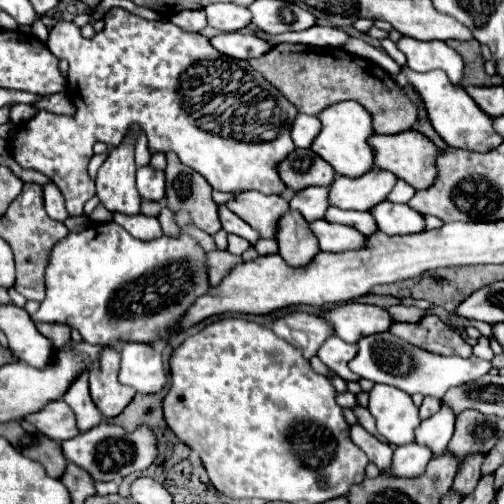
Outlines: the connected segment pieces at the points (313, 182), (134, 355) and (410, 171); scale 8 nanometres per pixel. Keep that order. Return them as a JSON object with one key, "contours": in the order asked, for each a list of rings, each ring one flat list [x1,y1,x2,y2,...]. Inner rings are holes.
{"contours":[[[299,148,277,164,277,172,283,184,295,192,309,186,329,186,335,178,335,170,329,168,325,160,321,160,313,150]],[[141,342,123,344,119,382,135,388,139,394,161,392,167,384,167,372,159,348]],[[405,130,393,136,379,136,373,134,367,144,373,150,375,156,375,166,381,170,389,170,393,172,397,178,405,180,407,184,411,184,415,190,425,190,433,184,433,178,437,176,437,168,435,168,435,160,439,154,439,148,423,134,415,132,415,130]]]}

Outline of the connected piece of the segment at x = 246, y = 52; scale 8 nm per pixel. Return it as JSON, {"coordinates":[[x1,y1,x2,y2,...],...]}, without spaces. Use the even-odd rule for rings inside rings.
{"coordinates":[[239,32,219,34,211,40,211,44,221,54,225,54,229,58,237,58,237,60,251,60,251,58,263,56,271,48,265,40,259,40,255,36,243,36]]}

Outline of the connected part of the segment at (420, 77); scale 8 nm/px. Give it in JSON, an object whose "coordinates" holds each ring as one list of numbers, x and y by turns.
{"coordinates":[[405,66,397,74,391,74,391,76,401,88,405,88,407,84,413,86,413,90,421,96,421,100,425,104,431,126,447,142,447,146,487,152,503,142,503,138,493,130,493,118,489,118,485,112,481,112,481,108,471,100,471,96,463,88,453,86,451,80,445,76,445,72,431,70,425,74,417,74]]}

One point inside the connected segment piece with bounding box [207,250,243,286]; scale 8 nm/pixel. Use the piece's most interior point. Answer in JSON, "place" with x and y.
{"place":[220,263]}

